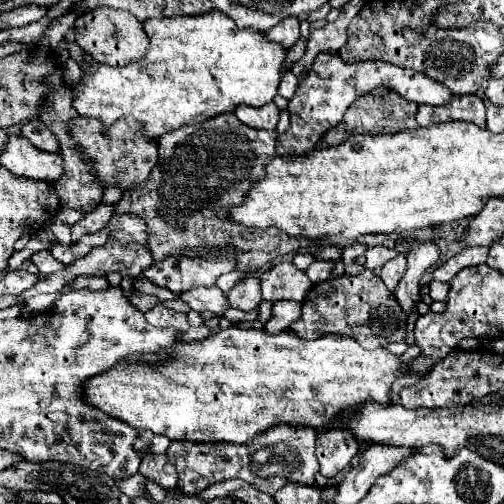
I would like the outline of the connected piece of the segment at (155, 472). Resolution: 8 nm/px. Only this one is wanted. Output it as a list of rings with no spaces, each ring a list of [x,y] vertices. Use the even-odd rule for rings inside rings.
[[[146,454],[140,464],[140,474],[164,488],[176,488],[178,484],[178,474],[174,472],[174,464],[170,464],[166,454]]]

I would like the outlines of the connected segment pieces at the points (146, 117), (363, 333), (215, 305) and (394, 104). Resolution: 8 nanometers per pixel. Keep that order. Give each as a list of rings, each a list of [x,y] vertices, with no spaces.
[[[214,10],[214,12],[206,12],[202,16],[172,16],[170,20],[144,20],[144,30],[146,34],[150,36],[150,48],[148,48],[148,54],[144,60],[140,62],[134,62],[134,64],[128,64],[124,68],[110,68],[106,64],[96,64],[96,62],[86,62],[84,64],[84,78],[82,82],[74,88],[74,108],[80,116],[92,116],[92,118],[98,118],[102,124],[110,126],[114,124],[118,118],[122,116],[132,116],[136,118],[138,122],[142,122],[146,126],[146,134],[154,136],[154,138],[160,138],[162,134],[166,132],[174,132],[182,126],[188,126],[188,124],[202,124],[218,114],[224,114],[224,112],[236,112],[238,104],[248,104],[248,106],[264,106],[268,102],[272,102],[272,98],[278,94],[278,88],[280,88],[280,82],[282,82],[282,76],[286,72],[290,72],[290,68],[286,68],[286,54],[288,50],[282,46],[282,44],[276,44],[272,40],[266,40],[266,34],[264,32],[258,32],[254,28],[238,28],[234,24],[234,20],[230,20],[230,16]]]
[[[364,270],[358,276],[340,276],[314,284],[302,302],[302,316],[290,326],[300,336],[314,334],[338,334],[360,342],[362,348],[374,350],[388,346],[390,342],[402,342],[406,338],[406,314],[396,296],[382,284],[382,278],[372,270]]]
[[[218,286],[192,288],[188,292],[182,292],[180,300],[188,302],[190,308],[196,312],[212,312],[214,316],[222,316],[230,308],[226,294]]]
[[[376,88],[364,96],[360,96],[344,114],[342,122],[334,128],[330,128],[322,140],[318,142],[316,150],[322,150],[322,148],[328,148],[328,146],[334,146],[334,144],[342,144],[346,138],[350,136],[356,136],[356,134],[396,134],[396,132],[402,132],[402,130],[414,130],[414,128],[420,128],[418,122],[416,122],[416,110],[418,110],[418,104],[398,96],[396,92],[388,90],[388,88]]]

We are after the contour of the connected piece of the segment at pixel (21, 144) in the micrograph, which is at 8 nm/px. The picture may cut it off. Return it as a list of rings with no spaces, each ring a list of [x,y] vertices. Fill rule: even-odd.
[[[10,134],[6,152],[2,154],[2,166],[16,176],[42,182],[58,182],[64,174],[62,154],[42,152],[20,134]]]

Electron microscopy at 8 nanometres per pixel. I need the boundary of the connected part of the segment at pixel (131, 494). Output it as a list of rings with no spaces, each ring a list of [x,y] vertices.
[[[140,474],[128,478],[128,480],[120,480],[118,482],[118,488],[128,496],[128,498],[136,498],[136,496],[142,496],[142,492],[146,490],[144,486],[144,478]]]

